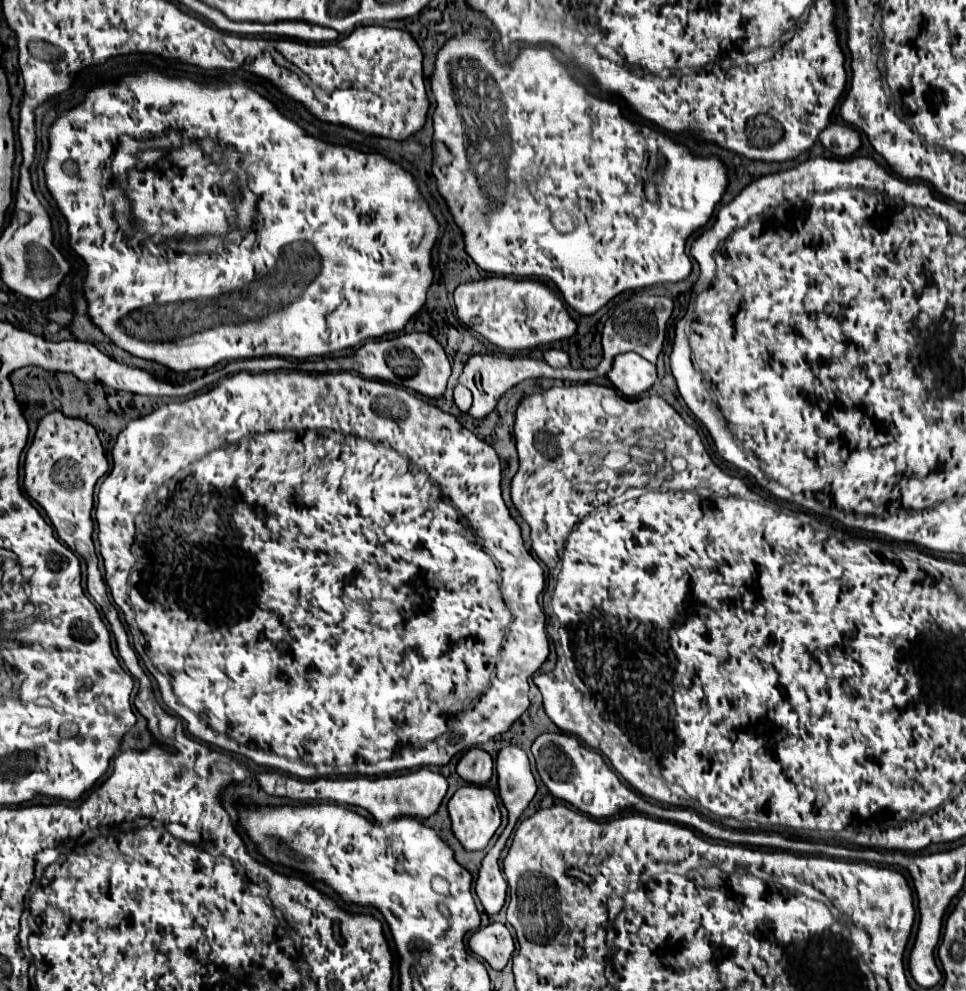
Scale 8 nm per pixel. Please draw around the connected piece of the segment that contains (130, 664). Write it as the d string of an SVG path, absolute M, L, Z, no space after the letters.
M52 412L52 414L46 414L40 420L36 436L34 436L34 440L32 440L32 444L26 452L24 490L32 500L36 500L44 508L46 516L50 518L52 526L56 528L56 532L60 536L60 540L64 540L72 552L76 552L78 556L82 556L86 560L86 568L88 568L86 590L94 598L94 602L100 604L100 608L102 608L102 612L104 612L104 616L110 624L110 632L114 634L116 648L118 648L118 654L120 654L124 666L140 682L140 690L134 698L134 706L148 720L148 730L152 730L152 734L158 740L164 740L162 734L158 732L158 714L156 714L156 712L162 712L162 708L154 700L150 680L144 674L144 670L140 668L138 658L128 644L128 634L126 634L126 630L120 622L118 610L108 600L106 584L104 584L102 574L98 570L98 558L96 558L96 552L94 552L94 542L92 542L92 532L94 532L94 520L92 520L94 486L96 486L98 478L106 474L106 470L108 470L108 460L104 456L104 448L100 444L96 428L92 424L80 420L80 418L68 418L62 412Z

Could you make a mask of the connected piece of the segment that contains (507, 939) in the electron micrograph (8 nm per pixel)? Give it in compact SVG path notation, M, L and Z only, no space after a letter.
M490 924L472 934L468 942L472 954L486 960L494 970L502 970L514 952L512 934L504 924Z

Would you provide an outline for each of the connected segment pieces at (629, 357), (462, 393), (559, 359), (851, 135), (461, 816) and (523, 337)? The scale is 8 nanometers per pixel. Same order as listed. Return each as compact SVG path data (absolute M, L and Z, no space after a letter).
M626 352L614 358L614 366L608 372L608 380L618 392L632 398L642 392L648 392L658 380L658 374L654 364L646 362L634 352Z
M456 384L456 388L454 388L454 402L456 402L456 406L458 406L462 412L468 412L470 406L472 406L470 390L464 388L464 386L460 386L460 384Z
M556 348L546 350L546 352L544 352L544 360L546 360L552 368L570 366L570 356L568 356L564 350L556 350Z
M830 124L820 134L822 146L832 152L835 157L848 158L855 154L860 146L860 134L844 124Z
M462 786L452 796L450 804L450 818L452 818L452 832L462 842L466 850L484 850L496 830L502 824L502 814L498 808L498 796L490 786Z
M492 276L466 282L454 290L454 306L462 324L502 350L534 348L540 344L566 340L576 332L576 322L570 318L560 296L536 280Z

